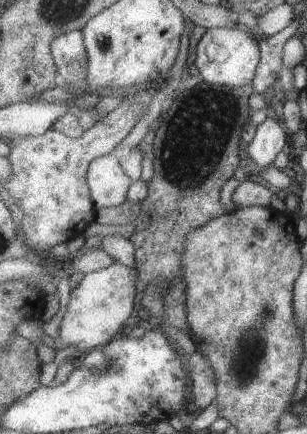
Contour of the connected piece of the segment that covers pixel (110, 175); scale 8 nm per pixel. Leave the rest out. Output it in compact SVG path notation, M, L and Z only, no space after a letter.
M115 154L98 157L91 164L90 186L98 209L125 205L133 182Z

